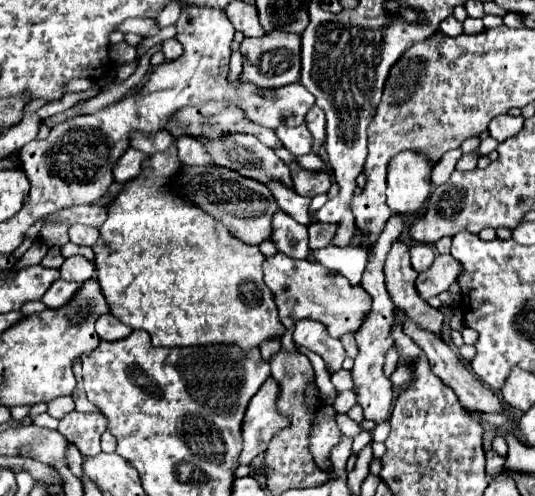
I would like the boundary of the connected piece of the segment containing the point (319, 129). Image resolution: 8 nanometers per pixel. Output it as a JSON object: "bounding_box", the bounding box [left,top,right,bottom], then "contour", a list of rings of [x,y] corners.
{"bounding_box":[305,108,325,154],"contour":[[[313,108],[311,112],[309,112],[309,116],[305,118],[305,122],[309,124],[309,130],[313,132],[313,148],[317,148],[317,152],[315,154],[319,154],[319,148],[321,148],[321,144],[325,142],[325,114],[321,112],[321,108]]]}

